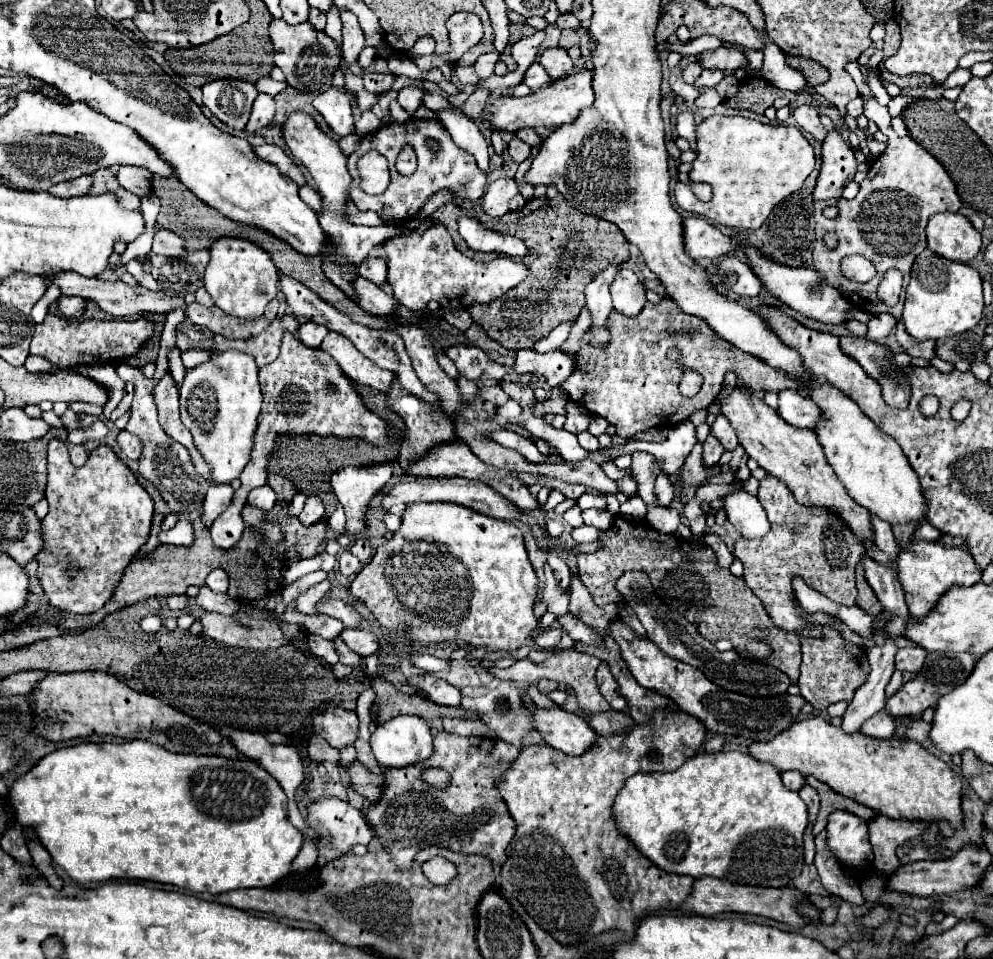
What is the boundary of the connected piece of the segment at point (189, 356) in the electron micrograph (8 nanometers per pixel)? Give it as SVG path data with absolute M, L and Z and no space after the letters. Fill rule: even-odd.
M187 350L181 354L181 360L185 364L185 368L195 368L197 364L203 364L207 360L211 360L207 350Z

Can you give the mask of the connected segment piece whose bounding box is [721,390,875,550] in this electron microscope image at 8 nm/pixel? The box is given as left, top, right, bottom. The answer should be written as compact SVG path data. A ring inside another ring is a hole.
M735 390L727 400L723 400L721 414L727 416L733 424L739 444L745 448L749 458L755 458L761 468L785 482L799 504L807 508L825 508L827 512L839 516L851 528L851 532L855 532L865 550L875 542L871 514L865 508L857 506L843 484L837 480L817 436L811 430L799 430L785 424L785 420L781 420L775 410L771 410L761 398L757 398L757 394L749 394L745 390Z

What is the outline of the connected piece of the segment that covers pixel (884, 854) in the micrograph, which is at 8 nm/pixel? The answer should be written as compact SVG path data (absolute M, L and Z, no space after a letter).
M873 816L873 820L867 822L869 824L869 840L871 840L871 832L873 832L873 852L875 852L875 868L885 872L885 874L893 874L901 862L895 856L897 846L901 846L903 842L915 838L917 834L921 834L927 824L925 822L909 822L909 820L893 820L887 816Z

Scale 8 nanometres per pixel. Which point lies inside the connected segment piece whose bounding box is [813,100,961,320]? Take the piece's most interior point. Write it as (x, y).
(886, 223)

